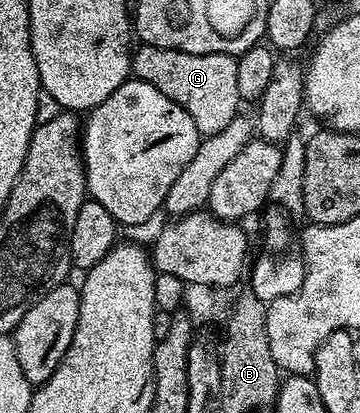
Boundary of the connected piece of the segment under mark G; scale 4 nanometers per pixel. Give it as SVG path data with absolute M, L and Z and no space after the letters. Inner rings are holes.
M137 45L132 54L131 73L141 78L146 84L154 84L158 92L170 96L186 112L190 112L190 120L198 128L202 136L222 132L224 128L238 115L242 106L242 99L238 96L238 64L236 58L230 54L191 54L165 46Z

